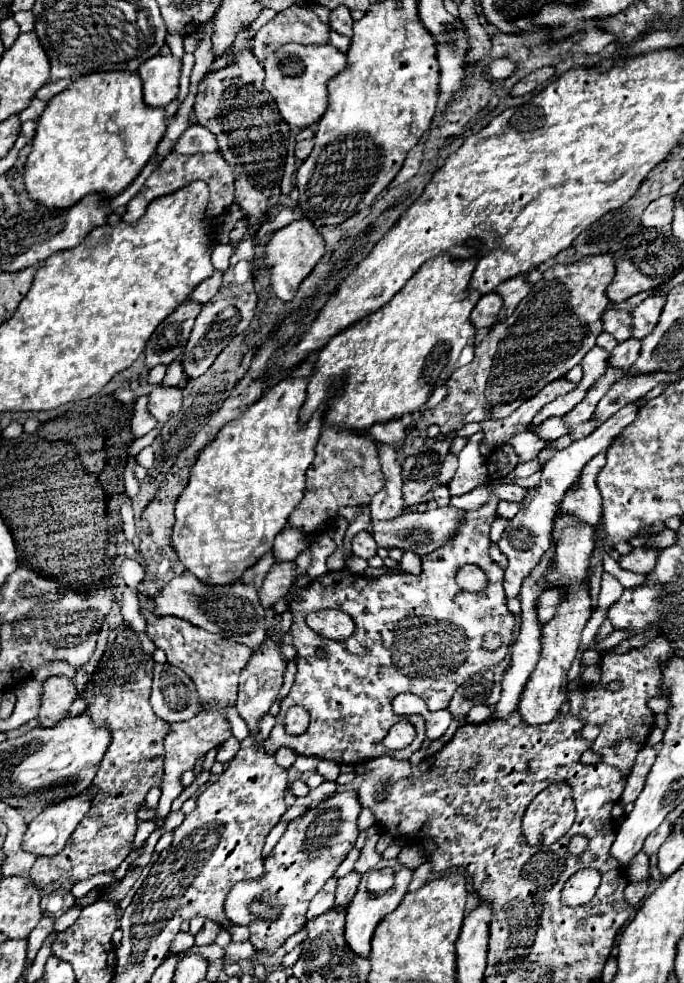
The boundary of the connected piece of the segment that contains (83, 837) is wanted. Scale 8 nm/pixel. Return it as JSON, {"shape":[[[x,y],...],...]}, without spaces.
{"shape":[[[127,625],[113,631],[113,641],[109,635],[103,659],[87,683],[87,689],[79,695],[89,703],[85,713],[91,715],[95,725],[109,725],[113,739],[91,783],[97,787],[97,795],[93,797],[89,813],[77,825],[59,855],[39,857],[31,869],[31,883],[43,891],[43,895],[57,889],[71,889],[77,881],[117,869],[129,855],[137,831],[135,807],[143,803],[153,785],[161,785],[165,759],[163,739],[169,733],[169,725],[157,725],[159,719],[149,705],[155,667],[153,651],[155,643],[145,633],[135,633]]]}

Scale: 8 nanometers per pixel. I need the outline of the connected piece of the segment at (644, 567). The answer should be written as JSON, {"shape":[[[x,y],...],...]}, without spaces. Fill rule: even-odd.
{"shape":[[[647,547],[633,549],[631,553],[619,557],[619,565],[625,571],[633,571],[633,573],[647,575],[655,567],[657,555],[659,555],[659,549],[647,549]]]}

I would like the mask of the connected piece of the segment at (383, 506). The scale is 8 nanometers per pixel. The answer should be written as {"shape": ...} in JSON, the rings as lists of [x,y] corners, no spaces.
{"shape":[[[377,441],[377,449],[379,449],[379,461],[381,461],[381,469],[385,475],[385,487],[371,499],[371,523],[375,519],[385,519],[385,517],[395,517],[401,511],[405,511],[403,507],[403,497],[401,497],[401,465],[397,463],[395,457],[395,449],[387,443],[379,443]]]}

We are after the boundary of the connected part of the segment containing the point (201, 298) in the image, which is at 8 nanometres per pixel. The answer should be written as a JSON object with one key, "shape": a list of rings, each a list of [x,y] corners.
{"shape":[[[215,271],[215,275],[211,279],[205,279],[199,287],[195,287],[195,291],[191,293],[191,299],[201,303],[201,305],[209,303],[217,295],[217,291],[221,287],[221,281],[223,281],[223,275],[219,271]]]}

